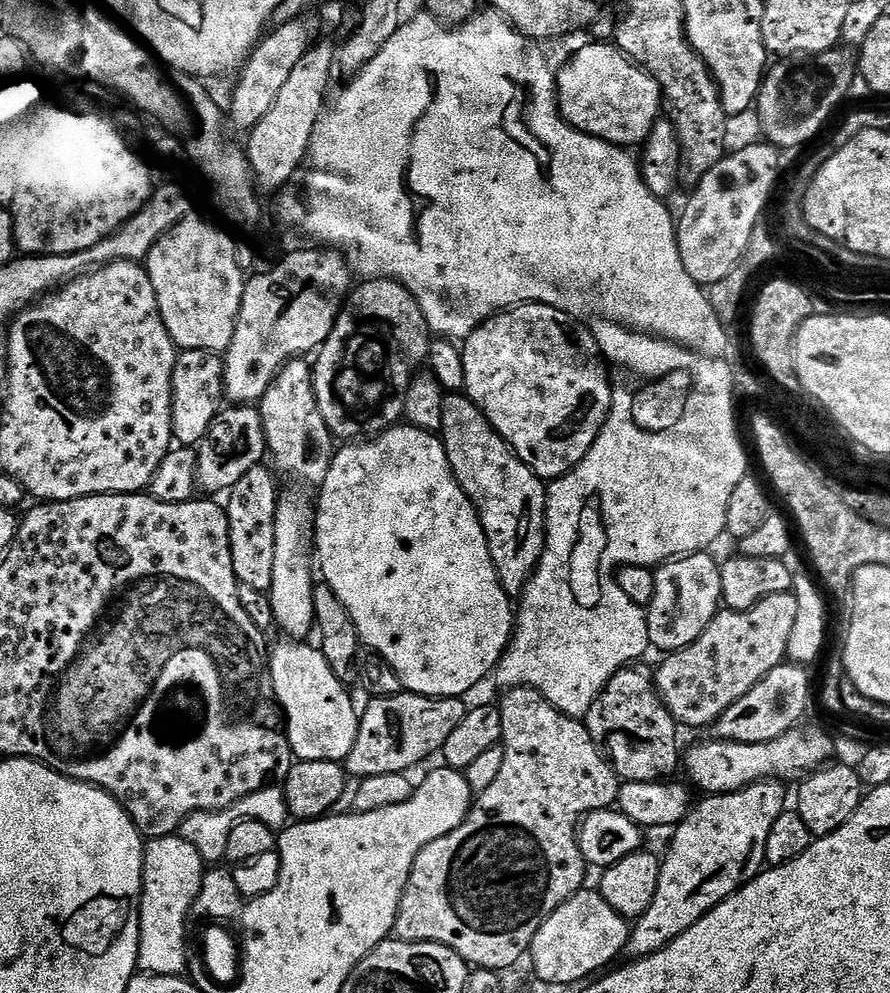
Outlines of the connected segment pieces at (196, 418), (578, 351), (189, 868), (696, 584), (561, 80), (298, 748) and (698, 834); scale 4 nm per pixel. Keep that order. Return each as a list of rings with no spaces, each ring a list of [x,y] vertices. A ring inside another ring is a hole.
[[[181,351],[172,379],[172,434],[180,446],[198,446],[208,439],[210,426],[225,407],[224,362],[214,352]]]
[[[520,304],[516,308],[497,312],[491,320],[479,324],[468,336],[468,339],[463,341],[462,353],[465,364],[465,386],[463,391],[480,407],[482,414],[491,422],[497,434],[514,449],[518,459],[533,474],[545,482],[551,482],[560,476],[565,476],[567,472],[573,472],[582,462],[582,458],[586,458],[590,446],[594,446],[594,442],[600,437],[600,432],[604,429],[604,423],[608,421],[608,412],[612,408],[610,368],[604,356],[600,353],[600,347],[594,338],[594,334],[590,334],[588,328],[573,320],[571,316],[566,315],[562,310],[554,310],[554,306]]]
[[[173,834],[145,843],[138,950],[138,968],[141,973],[178,976],[189,967],[190,955],[184,949],[184,939],[188,936],[188,915],[193,915],[205,875],[204,860],[183,836]]]
[[[707,551],[697,552],[690,556],[681,556],[659,565],[655,569],[656,593],[652,605],[646,609],[648,614],[648,642],[660,654],[671,654],[690,646],[710,626],[722,608],[722,578],[720,577],[720,564],[708,557]]]
[[[591,43],[592,44],[586,45],[585,48],[578,49],[577,52],[574,53],[573,56],[565,62],[564,69],[559,69],[559,71],[556,72],[556,94],[560,97],[560,114],[561,116],[563,116],[566,123],[568,123],[570,126],[574,126],[580,132],[585,132],[586,134],[590,134],[591,136],[598,138],[599,140],[605,140],[606,142],[610,142],[611,144],[616,144],[619,148],[623,148],[625,150],[635,149],[635,144],[637,144],[637,146],[640,146],[643,145],[645,141],[647,141],[648,136],[654,130],[654,126],[656,125],[657,120],[661,119],[662,97],[660,94],[660,87],[658,86],[658,82],[646,71],[645,68],[639,68],[637,64],[633,64],[629,56],[626,55],[626,53],[621,50],[621,48],[617,48],[615,43]]]
[[[283,642],[277,648],[273,647],[268,661],[268,671],[272,673],[272,685],[276,695],[276,703],[282,713],[286,725],[286,735],[292,755],[297,761],[313,760],[314,762],[347,761],[350,750],[354,750],[354,738],[358,738],[358,726],[361,713],[356,712],[356,704],[347,692],[345,681],[339,680],[324,657],[319,647],[308,642]]]
[[[765,780],[752,784],[742,792],[728,792],[724,796],[708,796],[697,803],[689,812],[684,823],[671,833],[672,845],[668,853],[663,853],[658,878],[658,894],[650,902],[646,914],[635,917],[628,934],[627,955],[632,960],[643,960],[645,956],[658,954],[670,942],[674,942],[690,926],[694,926],[710,910],[714,910],[723,900],[730,898],[742,885],[749,884],[760,875],[765,867],[766,838],[770,838],[770,826],[774,826],[781,814],[786,811],[783,783]]]

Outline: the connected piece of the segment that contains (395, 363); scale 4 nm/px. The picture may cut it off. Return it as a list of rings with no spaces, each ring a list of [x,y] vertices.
[[[364,280],[357,283],[349,291],[340,310],[340,317],[336,319],[336,325],[332,328],[332,333],[328,335],[328,341],[318,350],[318,355],[314,360],[312,369],[312,381],[314,382],[314,394],[318,402],[318,410],[322,410],[322,418],[326,418],[326,426],[332,431],[333,437],[340,442],[364,442],[369,438],[375,438],[382,432],[390,428],[397,427],[404,420],[404,407],[408,397],[408,387],[416,379],[417,372],[425,367],[429,354],[430,333],[428,323],[418,306],[418,302],[397,280]]]

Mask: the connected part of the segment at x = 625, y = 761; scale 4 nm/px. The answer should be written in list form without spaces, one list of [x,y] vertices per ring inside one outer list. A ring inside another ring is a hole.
[[[629,666],[624,668],[610,680],[604,688],[604,692],[592,709],[588,711],[586,723],[590,738],[602,749],[616,769],[616,775],[624,782],[646,782],[654,784],[667,781],[682,764],[682,747],[676,741],[676,731],[678,725],[670,714],[670,710],[665,706],[663,698],[656,691],[656,681],[651,671],[640,668],[644,666]]]

